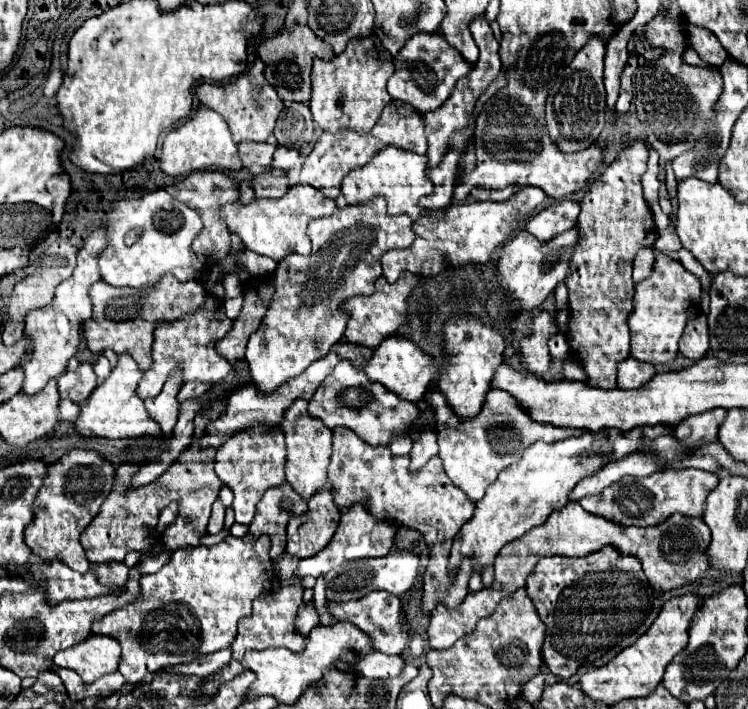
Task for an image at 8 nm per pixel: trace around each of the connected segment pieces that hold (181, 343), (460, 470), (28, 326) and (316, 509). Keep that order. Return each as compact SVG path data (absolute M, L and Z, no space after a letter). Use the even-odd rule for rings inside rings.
M208 297L204 307L196 309L194 313L182 315L176 321L158 323L156 331L154 331L154 345L152 345L152 361L154 363L148 371L144 371L144 375L140 379L140 389L136 389L138 397L140 399L156 397L160 393L164 381L172 373L172 369L182 369L184 371L184 381L192 381L192 379L206 381L206 383L222 381L232 371L232 367L226 359L222 359L216 353L214 343L227 334L232 326L232 321L226 319L224 307L218 307L218 299Z
M430 387L424 393L424 399L434 409L438 445L440 445L438 455L444 461L444 471L450 477L450 481L456 487L460 487L472 501L482 499L484 491L496 479L496 475L504 467L514 463L514 447L526 449L536 441L556 443L560 439L566 439L566 437L572 437L578 433L576 429L560 429L560 427L552 427L552 425L532 423L532 419L528 419L526 411L512 399L512 395L508 395L506 391L500 391L500 389L488 391L482 411L472 419L460 419L448 405L442 391L436 387Z
M104 227L90 233L84 247L78 251L78 265L76 265L72 277L56 287L56 297L52 299L52 303L42 309L30 311L26 315L24 335L32 339L34 349L20 363L20 367L24 369L24 387L22 389L28 391L30 395L40 391L40 387L44 387L44 383L48 383L48 379L62 375L66 371L68 359L74 357L78 351L80 323L82 323L82 319L88 319L88 315L92 315L92 301L90 301L88 289L92 287L92 283L96 283L100 279L98 255L104 249L104 243L106 243Z
M324 487L308 501L308 511L304 515L292 517L288 521L288 547L286 553L296 555L300 559L312 557L322 551L340 521L340 511L334 505L332 491Z

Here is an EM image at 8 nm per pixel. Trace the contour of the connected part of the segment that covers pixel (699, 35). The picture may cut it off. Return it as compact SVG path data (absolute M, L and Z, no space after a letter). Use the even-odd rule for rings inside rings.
M688 25L688 41L698 51L698 55L714 67L720 67L728 59L728 53L724 51L724 47L720 47L720 41L716 39L716 35L712 35L712 31L704 27Z

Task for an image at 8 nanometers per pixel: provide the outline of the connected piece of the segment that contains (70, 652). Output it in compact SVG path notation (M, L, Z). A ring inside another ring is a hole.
M90 635L86 641L56 653L54 665L74 669L84 683L92 683L106 673L114 673L118 669L118 659L120 643L116 643L116 639Z

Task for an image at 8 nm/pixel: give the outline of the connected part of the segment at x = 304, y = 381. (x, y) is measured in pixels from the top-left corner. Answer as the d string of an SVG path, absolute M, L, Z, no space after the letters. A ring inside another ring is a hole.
M336 343L328 355L324 359L318 359L316 363L312 363L302 375L294 377L294 379L288 379L288 383L282 383L276 391L272 393L258 393L256 391L256 385L250 383L242 389L234 389L226 395L226 407L224 407L224 413L220 417L216 417L204 431L204 435L208 435L208 447L220 447L228 437L232 437L236 431L240 429L248 429L248 427L256 427L256 425L278 425L280 419L284 417L284 411L294 403L294 399L302 397L302 399L312 399L314 391L318 389L318 385L324 381L324 377L336 367L338 361L342 359L348 359L354 363L354 367L362 369L364 367L364 359L358 359L350 353L350 345L346 343Z

